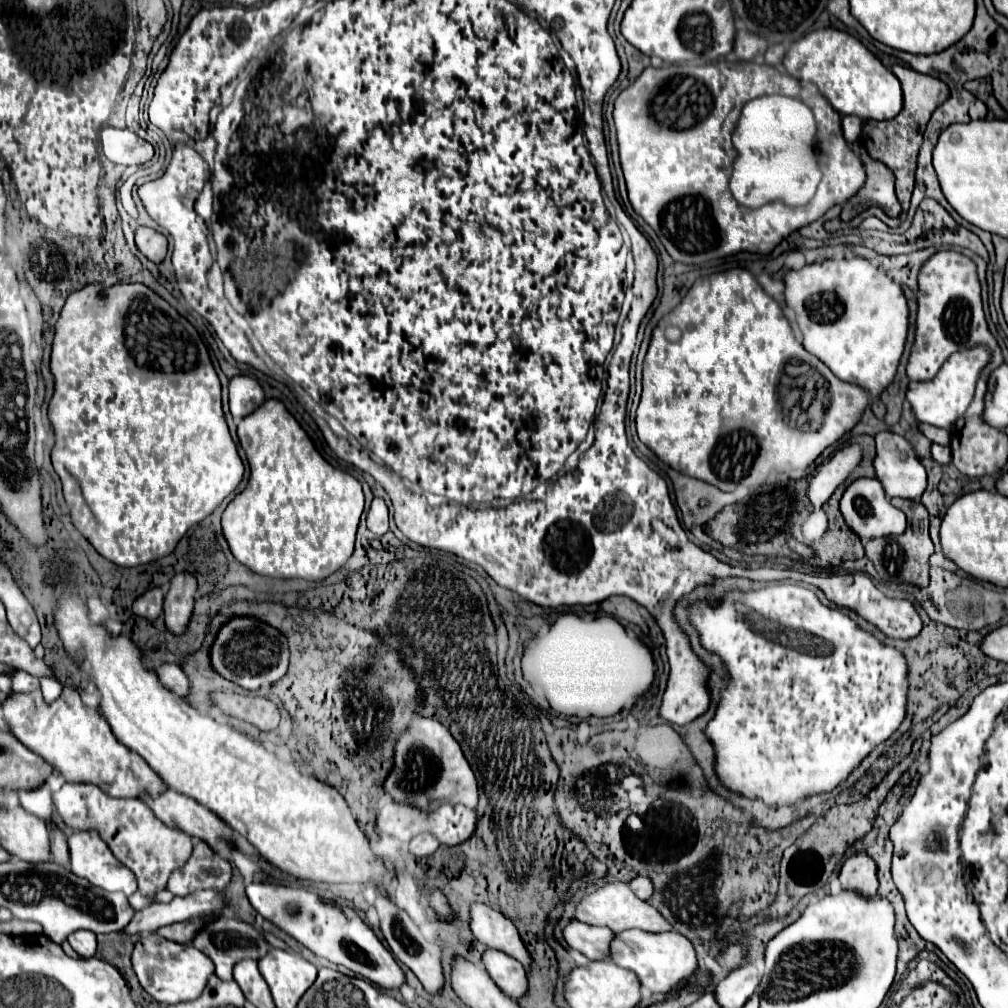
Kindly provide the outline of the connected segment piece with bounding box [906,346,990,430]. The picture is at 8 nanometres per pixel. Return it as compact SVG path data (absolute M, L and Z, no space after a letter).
M976 346L972 350L952 354L944 362L944 366L940 368L940 372L936 374L934 380L910 382L908 390L906 390L906 400L910 402L916 420L950 430L954 426L954 422L960 418L960 414L964 414L964 410L968 408L968 404L974 396L976 378L988 360L990 360L990 350L986 346Z

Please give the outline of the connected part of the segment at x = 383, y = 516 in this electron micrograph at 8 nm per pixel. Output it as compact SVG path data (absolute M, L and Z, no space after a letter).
M382 498L372 500L366 522L368 522L368 528L378 536L388 532L388 506L386 506L386 502Z

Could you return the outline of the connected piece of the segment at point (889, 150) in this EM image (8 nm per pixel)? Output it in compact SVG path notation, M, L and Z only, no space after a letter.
M894 66L894 74L902 84L902 92L904 92L904 108L902 112L894 118L894 120L866 120L862 124L862 136L860 142L866 146L866 150L870 152L872 158L884 162L896 176L896 196L900 200L902 212L898 218L882 218L882 222L886 222L890 228L900 226L906 220L906 212L910 206L910 194L914 188L914 172L916 172L916 160L918 160L918 150L922 144L922 132L932 116L932 112L946 102L950 90L944 82L926 76L926 74L918 74L912 68L906 66Z

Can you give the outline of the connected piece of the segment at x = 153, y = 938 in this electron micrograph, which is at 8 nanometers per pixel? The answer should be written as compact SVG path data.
M142 934L132 952L132 966L142 984L142 988L158 1002L164 1004L180 1004L188 1000L196 1000L208 978L214 974L212 960L196 950L192 944L176 944L160 938L158 934Z

